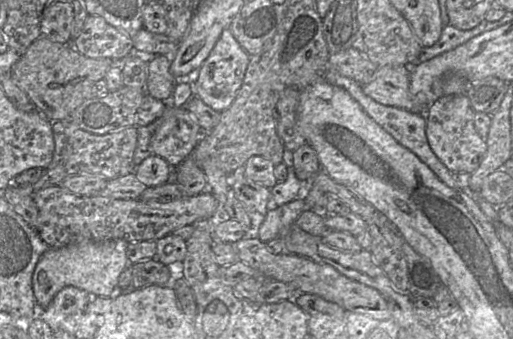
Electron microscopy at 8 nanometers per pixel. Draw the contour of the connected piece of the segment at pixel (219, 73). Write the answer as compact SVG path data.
M225 28L209 56L199 68L196 95L218 112L228 109L240 90L250 61L250 55L241 47L230 28Z

